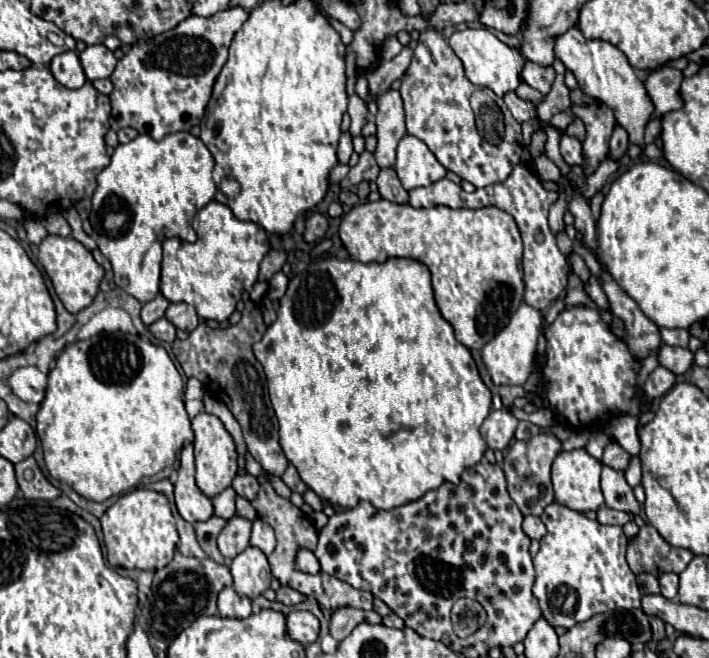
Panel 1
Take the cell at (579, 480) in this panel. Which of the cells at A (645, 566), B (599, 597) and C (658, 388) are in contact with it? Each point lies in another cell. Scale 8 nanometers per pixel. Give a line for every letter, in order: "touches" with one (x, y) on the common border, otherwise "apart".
A: apart
B: touches (569, 508)
C: apart

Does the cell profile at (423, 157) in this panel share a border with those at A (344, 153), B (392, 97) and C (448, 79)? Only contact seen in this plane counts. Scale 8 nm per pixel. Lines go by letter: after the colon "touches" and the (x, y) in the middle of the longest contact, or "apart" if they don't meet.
A: apart
B: touches (396, 148)
C: touches (429, 150)

